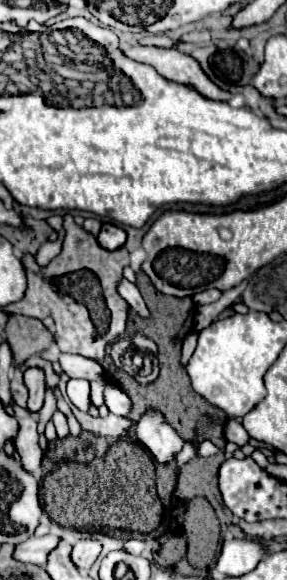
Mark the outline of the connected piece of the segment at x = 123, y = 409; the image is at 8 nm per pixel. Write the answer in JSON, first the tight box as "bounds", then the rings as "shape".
{"bounds":[105,387,133,415],"shape":[[[107,387],[105,389],[105,405],[115,415],[127,415],[133,407],[127,393],[123,393],[119,387]]]}

